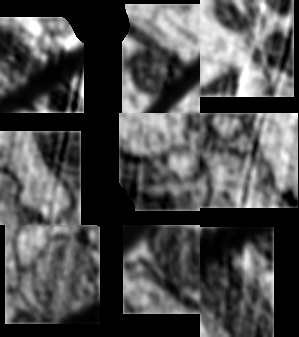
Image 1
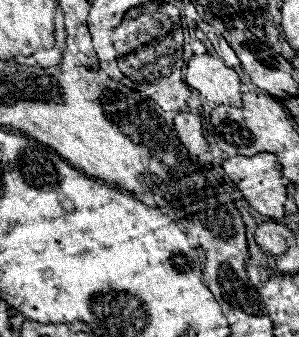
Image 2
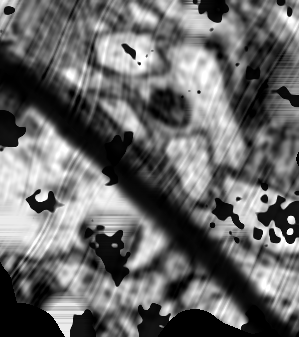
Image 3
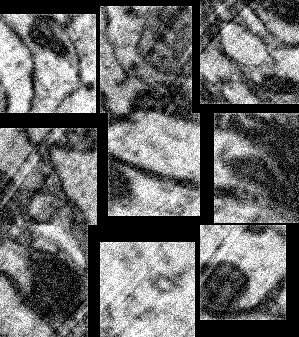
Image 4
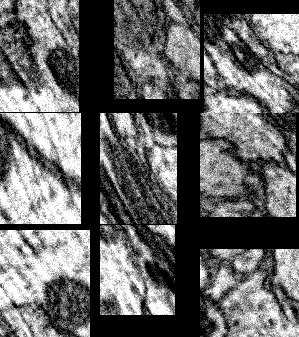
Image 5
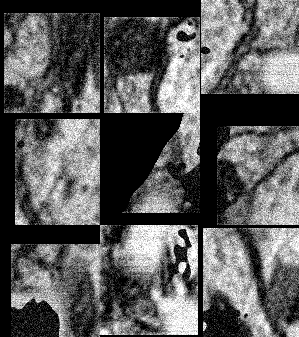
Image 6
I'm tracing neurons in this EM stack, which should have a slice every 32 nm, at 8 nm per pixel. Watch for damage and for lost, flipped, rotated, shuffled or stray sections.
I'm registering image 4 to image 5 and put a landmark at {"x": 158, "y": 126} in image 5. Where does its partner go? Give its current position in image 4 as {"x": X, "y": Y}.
{"x": 278, "y": 89}

